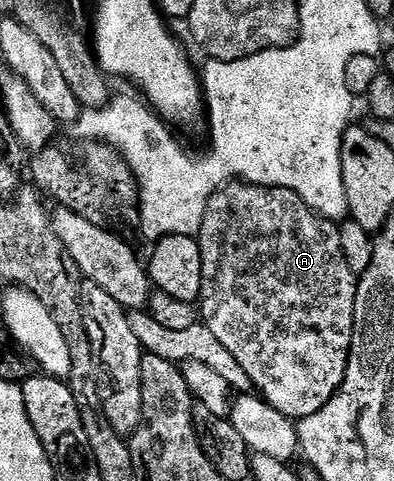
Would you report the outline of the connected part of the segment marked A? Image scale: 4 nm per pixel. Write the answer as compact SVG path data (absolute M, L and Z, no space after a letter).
M231 182L224 188L219 188L212 194L206 207L202 229L196 237L200 254L203 258L203 282L200 299L200 320L212 334L244 366L244 374L253 382L255 389L271 408L280 410L280 414L289 416L297 422L316 414L338 392L338 387L344 382L348 370L348 358L352 346L352 330L356 314L356 290L358 281L356 274L348 266L344 258L344 246L340 246L341 227L335 221L319 216L296 194L287 188L269 188L259 184Z

